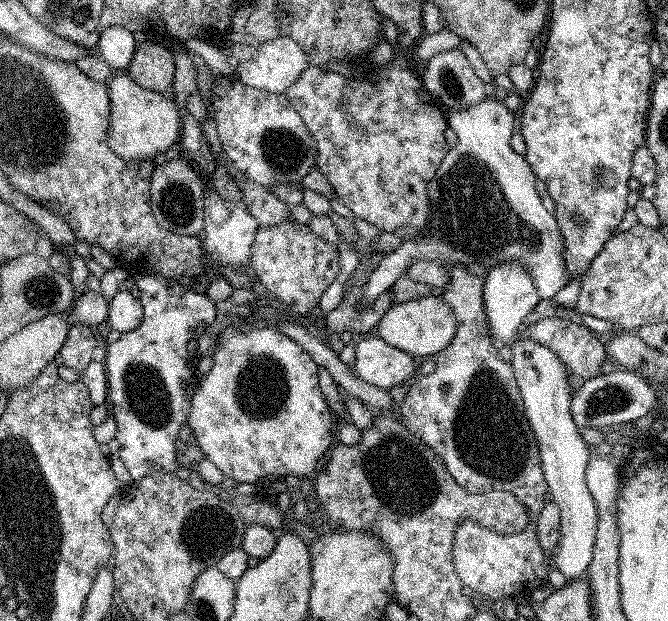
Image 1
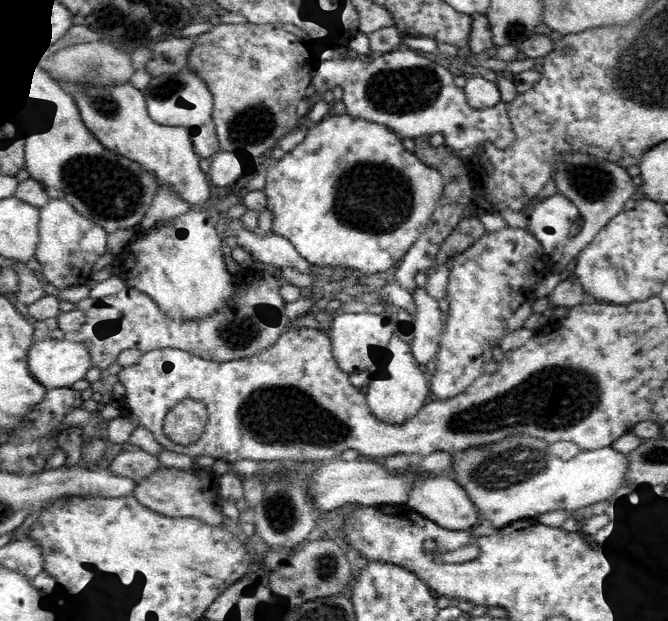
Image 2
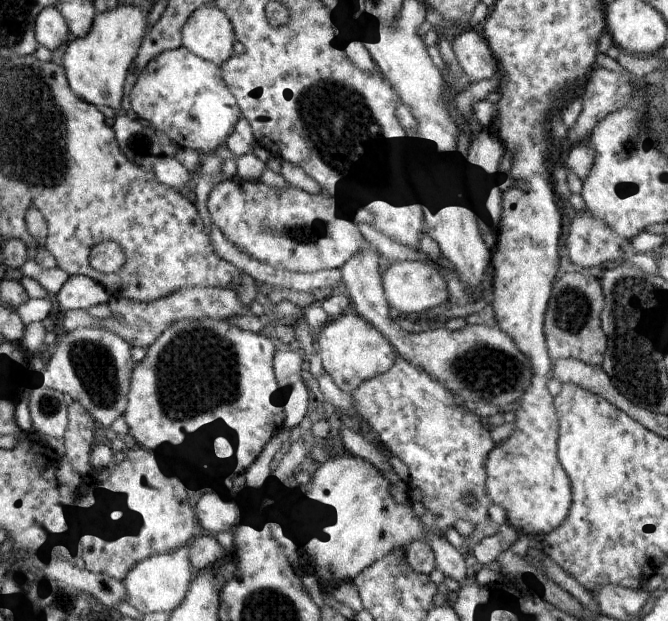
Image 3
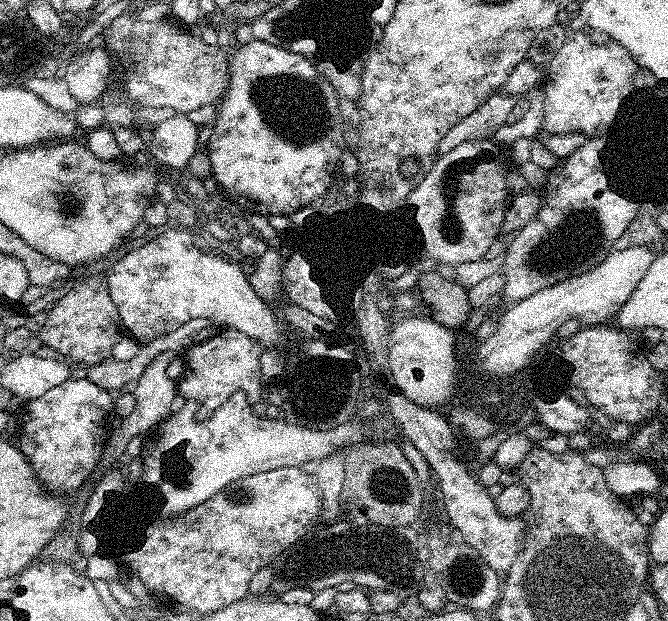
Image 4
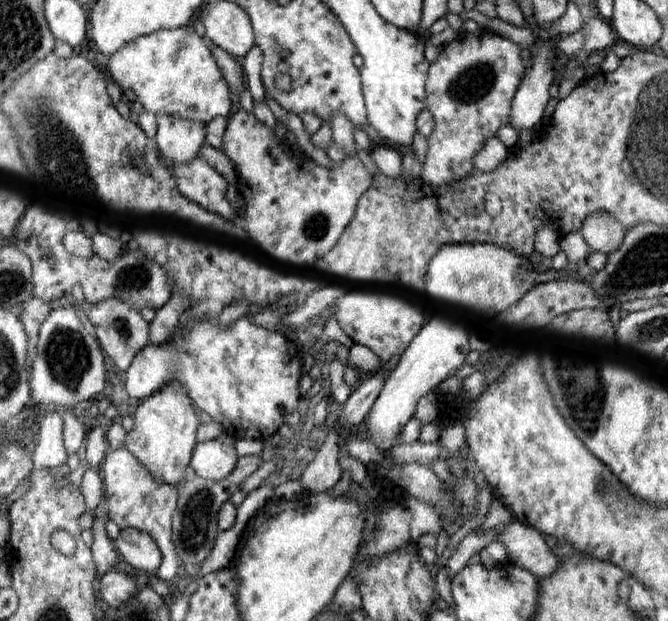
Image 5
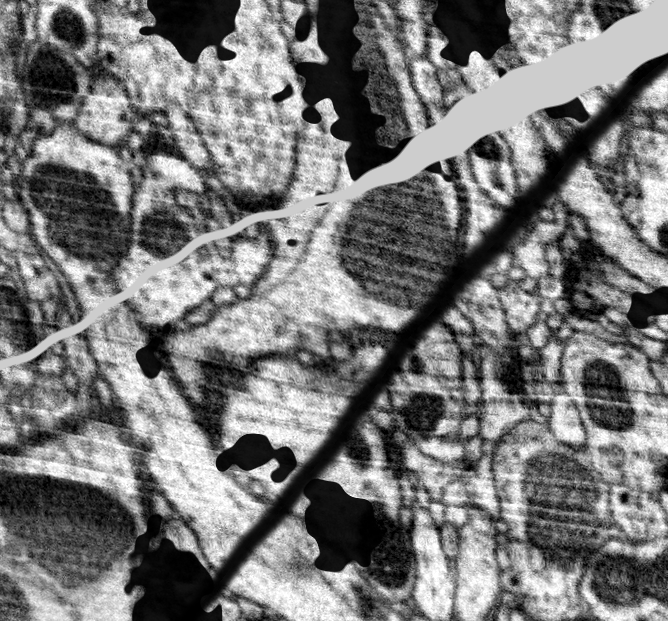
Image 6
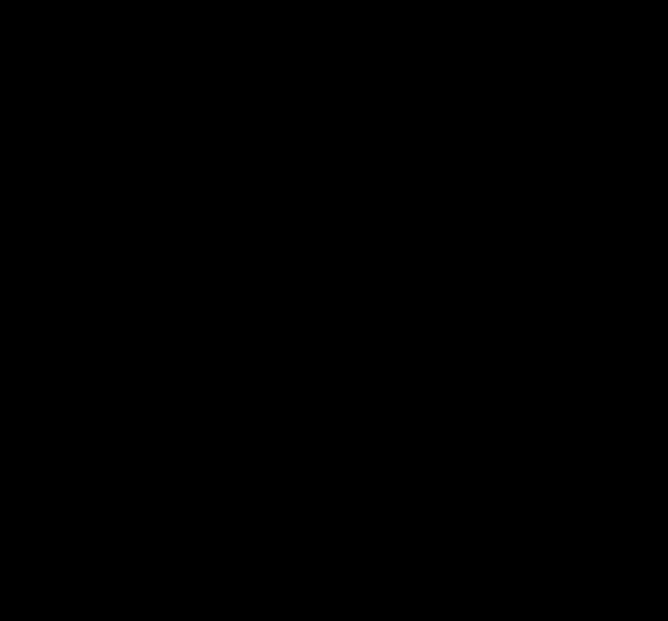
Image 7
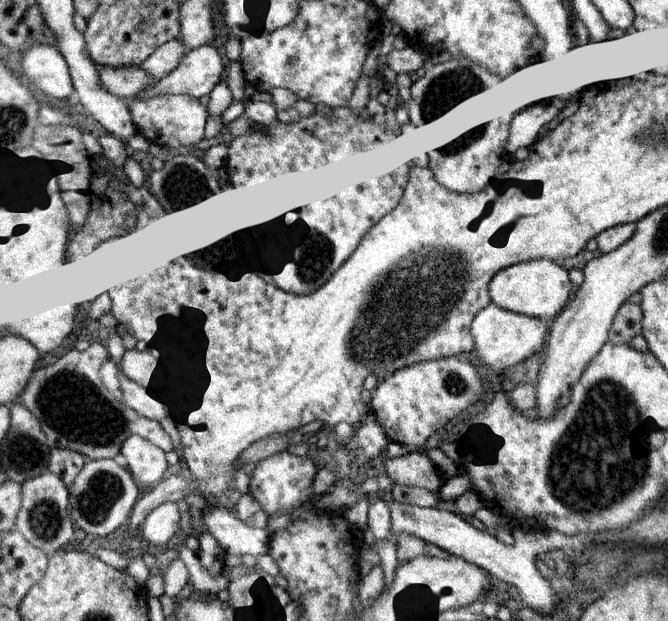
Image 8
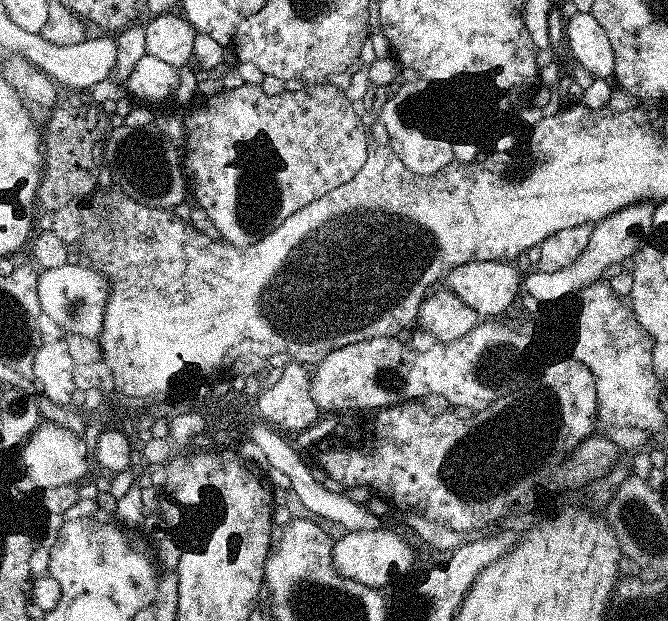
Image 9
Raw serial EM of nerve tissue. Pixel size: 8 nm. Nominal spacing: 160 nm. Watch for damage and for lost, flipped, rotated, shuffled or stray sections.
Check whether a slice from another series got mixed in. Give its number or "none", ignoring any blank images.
6

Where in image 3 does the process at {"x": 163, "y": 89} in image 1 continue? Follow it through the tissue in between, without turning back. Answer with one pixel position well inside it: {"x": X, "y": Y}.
{"x": 80, "y": 12}

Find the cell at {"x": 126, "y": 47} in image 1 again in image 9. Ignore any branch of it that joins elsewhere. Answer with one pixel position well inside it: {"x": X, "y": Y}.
{"x": 27, "y": 6}

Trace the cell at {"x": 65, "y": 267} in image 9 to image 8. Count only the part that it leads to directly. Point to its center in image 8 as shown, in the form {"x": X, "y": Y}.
{"x": 141, "y": 367}

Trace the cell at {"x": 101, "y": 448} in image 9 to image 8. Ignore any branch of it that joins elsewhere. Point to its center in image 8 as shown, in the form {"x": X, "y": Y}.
{"x": 237, "y": 539}

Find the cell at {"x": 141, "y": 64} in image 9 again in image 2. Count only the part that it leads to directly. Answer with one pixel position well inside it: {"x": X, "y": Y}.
{"x": 630, "y": 258}

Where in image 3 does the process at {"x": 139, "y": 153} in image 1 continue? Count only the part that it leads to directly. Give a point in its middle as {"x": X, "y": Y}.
{"x": 97, "y": 65}

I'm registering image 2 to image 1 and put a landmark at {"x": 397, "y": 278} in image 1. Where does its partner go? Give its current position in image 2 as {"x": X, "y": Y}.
{"x": 446, "y": 365}

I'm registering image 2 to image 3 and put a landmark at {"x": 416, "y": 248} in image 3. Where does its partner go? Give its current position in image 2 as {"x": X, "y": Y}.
{"x": 433, "y": 433}

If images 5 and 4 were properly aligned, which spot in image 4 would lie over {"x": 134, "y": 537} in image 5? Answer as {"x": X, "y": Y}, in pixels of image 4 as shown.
{"x": 99, "y": 54}

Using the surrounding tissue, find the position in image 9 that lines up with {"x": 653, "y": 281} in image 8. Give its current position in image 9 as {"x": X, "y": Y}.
{"x": 595, "y": 299}

